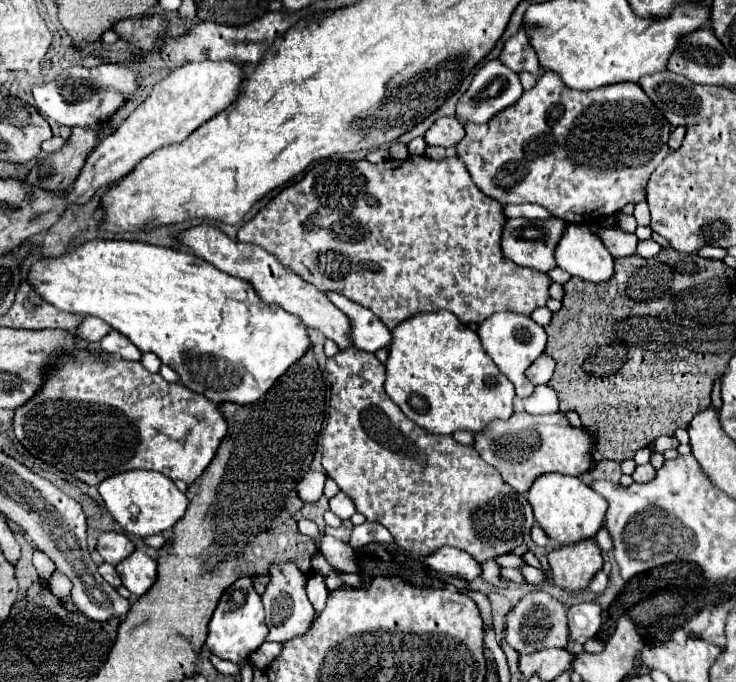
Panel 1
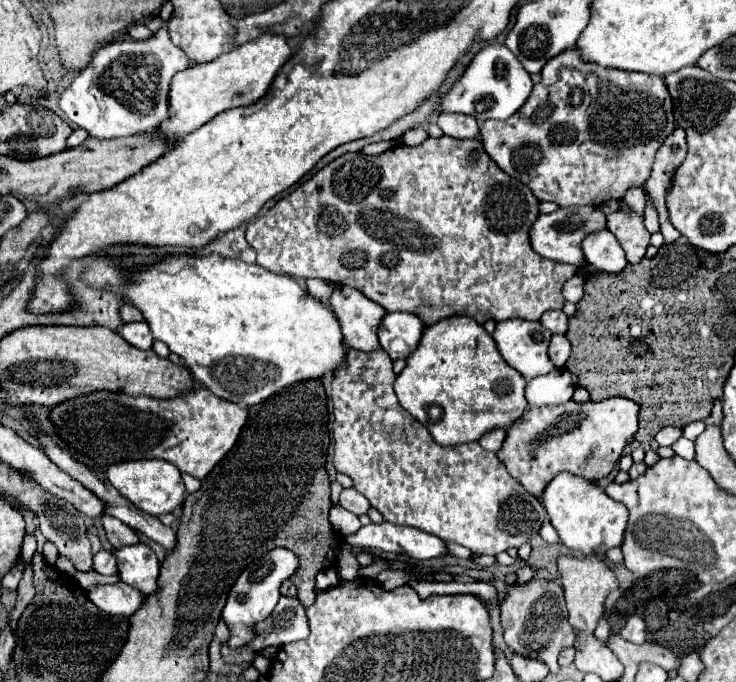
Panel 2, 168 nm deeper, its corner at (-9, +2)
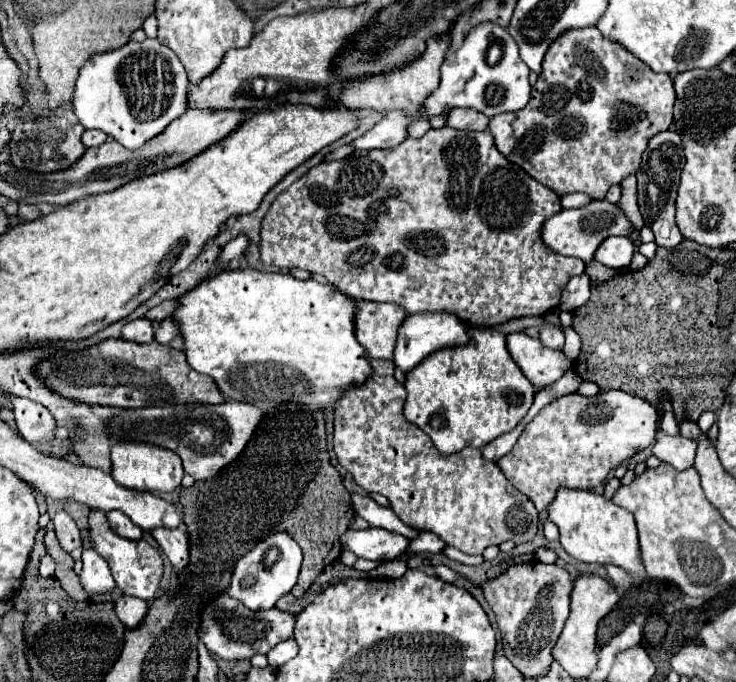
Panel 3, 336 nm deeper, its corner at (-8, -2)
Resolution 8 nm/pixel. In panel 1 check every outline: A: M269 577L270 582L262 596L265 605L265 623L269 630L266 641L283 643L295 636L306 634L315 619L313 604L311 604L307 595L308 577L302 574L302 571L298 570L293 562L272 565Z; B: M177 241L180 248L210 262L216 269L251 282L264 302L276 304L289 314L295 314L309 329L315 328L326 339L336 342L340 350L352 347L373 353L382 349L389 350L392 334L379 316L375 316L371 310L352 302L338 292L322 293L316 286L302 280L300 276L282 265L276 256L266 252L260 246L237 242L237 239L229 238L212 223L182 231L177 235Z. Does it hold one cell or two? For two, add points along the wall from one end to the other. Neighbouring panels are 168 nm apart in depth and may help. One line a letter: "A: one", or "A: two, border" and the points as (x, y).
A: one
B: two, border (325, 293), (347, 317), (350, 323), (349, 334), (353, 346)

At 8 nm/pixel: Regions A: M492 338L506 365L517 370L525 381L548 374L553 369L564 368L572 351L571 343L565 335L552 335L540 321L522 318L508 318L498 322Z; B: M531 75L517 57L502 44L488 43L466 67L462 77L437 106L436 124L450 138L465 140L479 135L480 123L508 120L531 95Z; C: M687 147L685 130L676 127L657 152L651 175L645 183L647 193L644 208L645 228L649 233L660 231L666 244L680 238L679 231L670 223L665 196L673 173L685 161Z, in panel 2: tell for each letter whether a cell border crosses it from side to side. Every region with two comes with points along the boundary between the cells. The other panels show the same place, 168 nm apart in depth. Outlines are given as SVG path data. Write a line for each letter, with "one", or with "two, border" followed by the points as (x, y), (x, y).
A: two, border (552, 335), (547, 347), (547, 355), (549, 362), (554, 368)
B: two, border (437, 114), (440, 112), (465, 113), (472, 115), (479, 123)
C: two, border (647, 196), (652, 199), (658, 211), (660, 230)

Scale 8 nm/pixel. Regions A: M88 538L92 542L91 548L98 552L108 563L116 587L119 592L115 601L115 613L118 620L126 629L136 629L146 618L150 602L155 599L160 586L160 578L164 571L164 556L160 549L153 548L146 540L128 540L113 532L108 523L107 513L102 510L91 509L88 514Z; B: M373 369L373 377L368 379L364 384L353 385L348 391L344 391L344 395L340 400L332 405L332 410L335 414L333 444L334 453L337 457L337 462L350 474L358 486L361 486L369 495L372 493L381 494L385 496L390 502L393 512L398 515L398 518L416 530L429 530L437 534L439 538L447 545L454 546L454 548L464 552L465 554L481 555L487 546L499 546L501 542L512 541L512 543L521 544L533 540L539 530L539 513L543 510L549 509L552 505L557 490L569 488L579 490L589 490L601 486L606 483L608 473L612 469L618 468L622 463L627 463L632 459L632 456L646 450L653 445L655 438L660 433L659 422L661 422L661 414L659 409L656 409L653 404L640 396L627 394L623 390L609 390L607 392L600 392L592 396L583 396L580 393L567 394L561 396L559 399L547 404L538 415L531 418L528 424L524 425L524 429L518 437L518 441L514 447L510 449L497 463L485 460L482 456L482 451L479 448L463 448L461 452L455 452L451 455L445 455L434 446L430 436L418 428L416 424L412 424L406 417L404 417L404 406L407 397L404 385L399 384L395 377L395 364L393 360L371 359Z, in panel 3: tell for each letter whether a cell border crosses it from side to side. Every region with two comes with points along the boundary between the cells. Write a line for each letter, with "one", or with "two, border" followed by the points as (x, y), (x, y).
A: two, border (119, 594), (132, 595), (149, 602)
B: two, border (497, 463), (497, 467), (506, 479), (523, 493), (539, 512)

